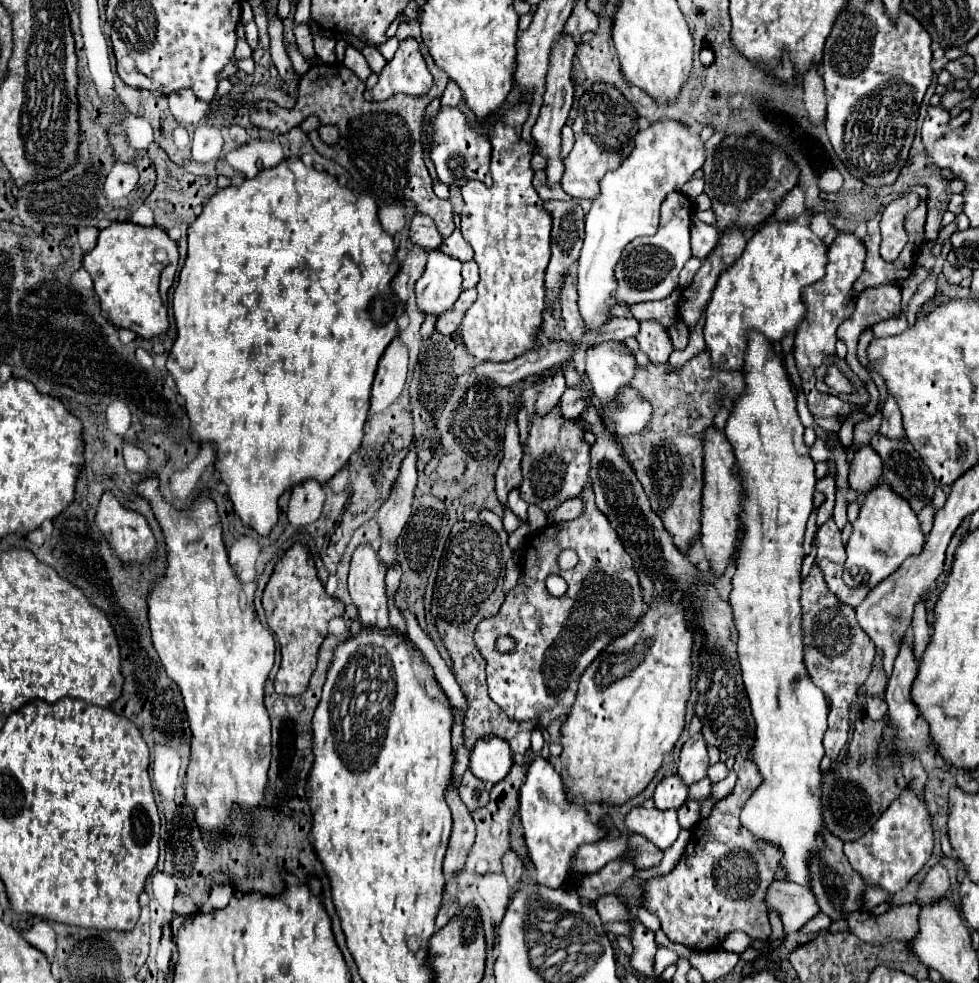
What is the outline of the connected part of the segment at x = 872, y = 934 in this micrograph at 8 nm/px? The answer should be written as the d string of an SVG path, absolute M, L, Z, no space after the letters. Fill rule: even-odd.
M904 904L888 910L882 916L870 916L866 910L852 912L846 922L848 930L856 934L860 940L868 942L888 942L888 940L906 940L910 942L918 934L918 904Z

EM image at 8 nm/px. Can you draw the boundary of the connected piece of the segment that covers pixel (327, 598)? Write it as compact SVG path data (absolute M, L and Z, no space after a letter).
M298 542L292 544L276 562L276 568L264 588L262 604L266 610L266 622L276 634L282 654L280 670L274 680L274 690L286 696L302 694L308 688L312 672L316 670L318 648L328 634L328 622L344 614L344 604L336 596L326 594L324 584L318 578L316 566L308 556L308 548Z

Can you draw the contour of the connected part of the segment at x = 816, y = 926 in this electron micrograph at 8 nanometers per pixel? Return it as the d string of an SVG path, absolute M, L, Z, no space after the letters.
M816 914L806 926L802 926L802 932L808 932L808 934L816 934L816 932L820 932L825 930L830 926L830 918L826 916L826 914Z

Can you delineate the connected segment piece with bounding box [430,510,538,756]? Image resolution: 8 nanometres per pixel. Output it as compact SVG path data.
M482 510L478 520L474 522L456 522L452 526L450 538L446 542L446 550L440 560L440 570L434 584L434 596L430 614L434 616L434 624L438 634L452 658L452 672L456 682L468 702L464 712L464 746L470 750L476 740L496 734L508 740L512 754L522 756L530 750L530 734L536 728L536 720L516 722L510 720L500 706L496 706L486 690L486 660L478 652L474 644L476 626L494 614L498 614L504 604L504 574L506 562L512 558L512 548L508 546L508 534L502 528L502 520L490 512Z

